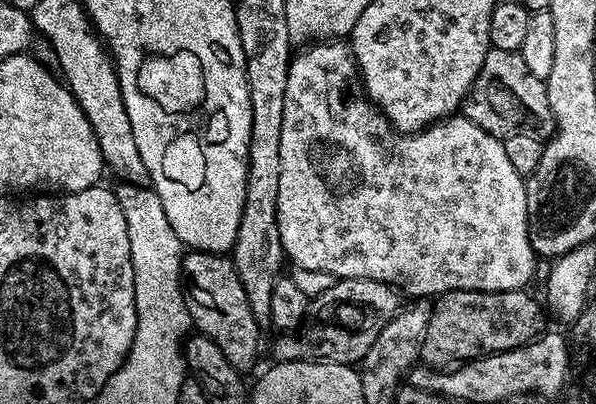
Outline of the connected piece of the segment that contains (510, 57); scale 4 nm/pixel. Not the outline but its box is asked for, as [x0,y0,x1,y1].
[462,49,556,141]

